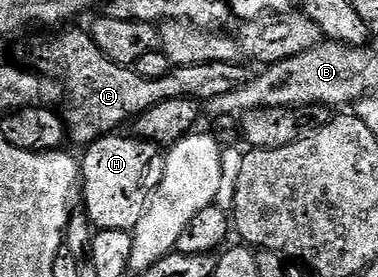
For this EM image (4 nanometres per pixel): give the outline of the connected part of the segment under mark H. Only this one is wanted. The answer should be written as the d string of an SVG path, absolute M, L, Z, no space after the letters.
M114 133L104 135L84 148L85 156L80 156L81 182L79 184L79 199L85 202L83 214L97 231L107 229L119 229L120 231L132 232L139 219L147 209L151 195L163 180L166 152L156 143L150 143L147 139L134 137L132 134Z

